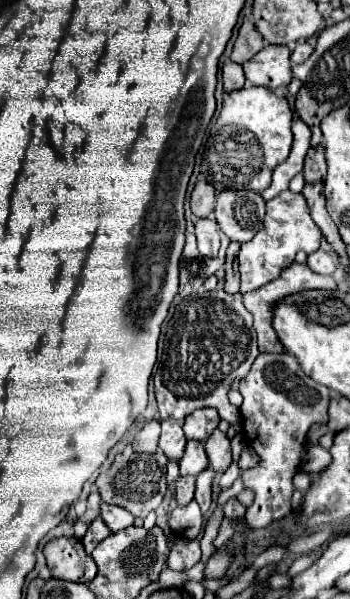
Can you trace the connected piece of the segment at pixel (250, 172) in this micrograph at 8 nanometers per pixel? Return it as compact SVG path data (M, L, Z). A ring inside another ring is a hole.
M243 87L223 95L221 113L209 131L203 147L201 173L217 189L239 189L261 193L271 185L273 169L289 157L291 133L291 107L285 97L279 97L265 87Z

